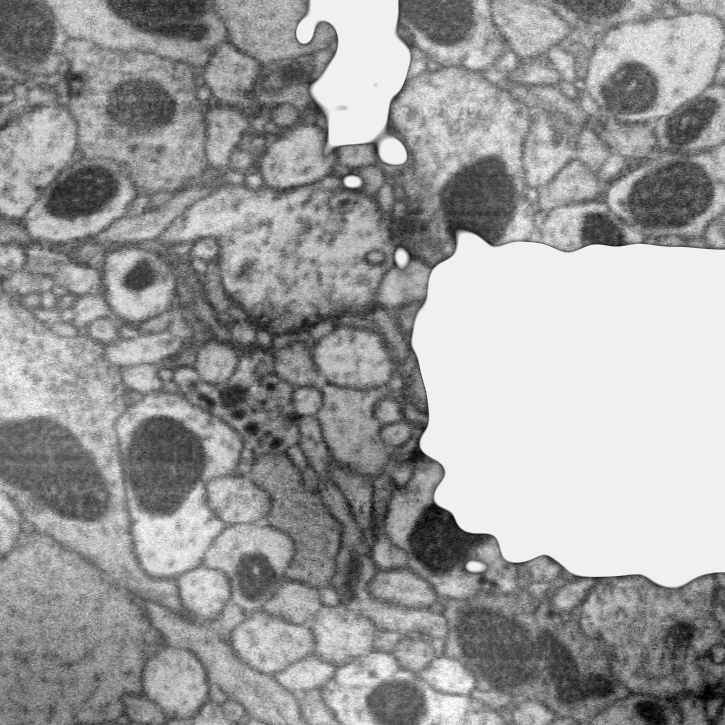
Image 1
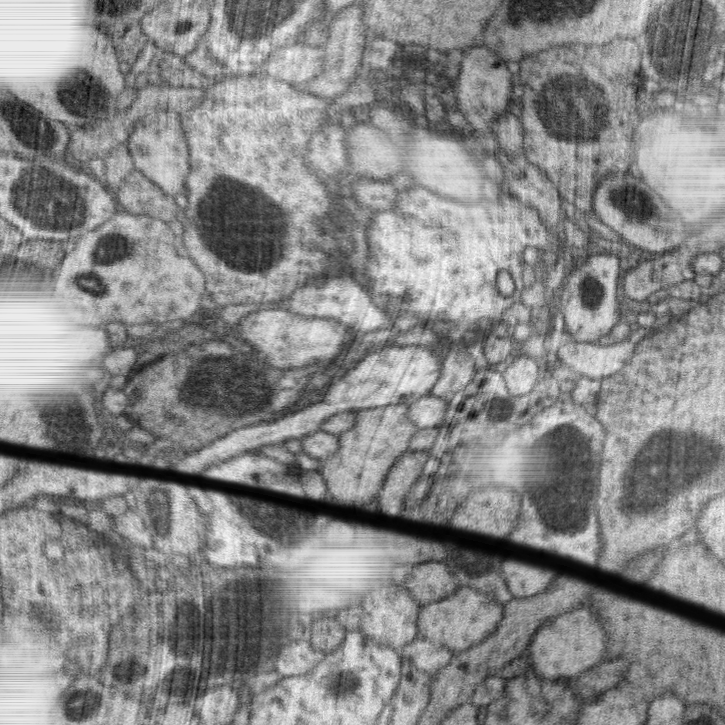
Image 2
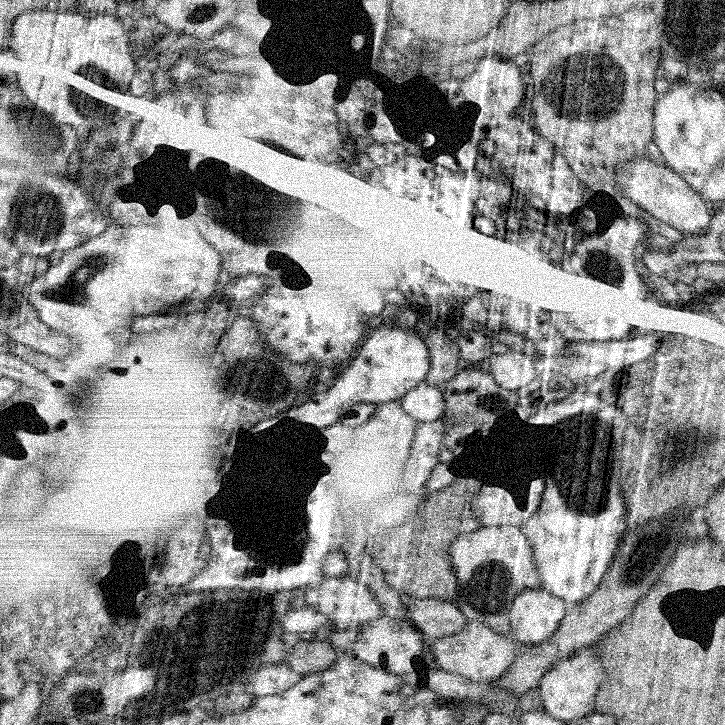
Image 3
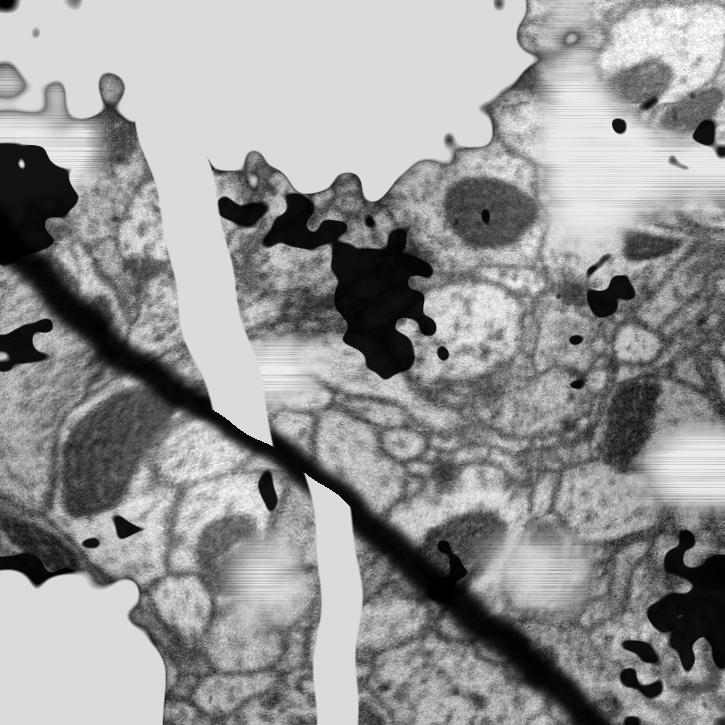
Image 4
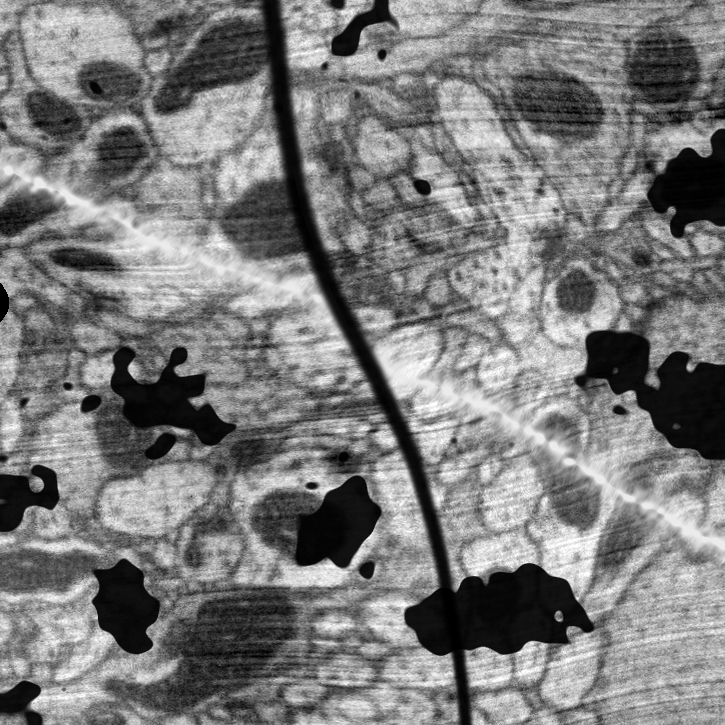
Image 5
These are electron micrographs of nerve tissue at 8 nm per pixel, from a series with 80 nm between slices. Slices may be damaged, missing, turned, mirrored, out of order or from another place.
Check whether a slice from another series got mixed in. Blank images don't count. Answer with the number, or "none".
none

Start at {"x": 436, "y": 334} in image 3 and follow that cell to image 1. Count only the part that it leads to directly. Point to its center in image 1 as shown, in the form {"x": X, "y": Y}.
{"x": 293, "y": 364}

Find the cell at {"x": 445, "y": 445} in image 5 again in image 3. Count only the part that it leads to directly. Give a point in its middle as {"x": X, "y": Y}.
{"x": 427, "y": 449}

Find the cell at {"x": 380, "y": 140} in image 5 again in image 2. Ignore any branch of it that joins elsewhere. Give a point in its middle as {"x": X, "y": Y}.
{"x": 375, "y": 155}

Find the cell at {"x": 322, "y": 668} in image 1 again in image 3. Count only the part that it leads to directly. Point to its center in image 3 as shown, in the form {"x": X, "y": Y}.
{"x": 447, "y": 685}

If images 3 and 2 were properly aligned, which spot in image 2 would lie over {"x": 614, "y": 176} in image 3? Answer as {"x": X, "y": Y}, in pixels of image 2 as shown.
{"x": 602, "y": 202}

